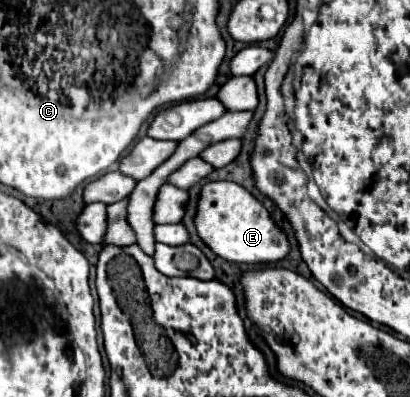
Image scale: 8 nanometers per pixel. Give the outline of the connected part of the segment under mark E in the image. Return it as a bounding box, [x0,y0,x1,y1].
[193,182,289,264]

